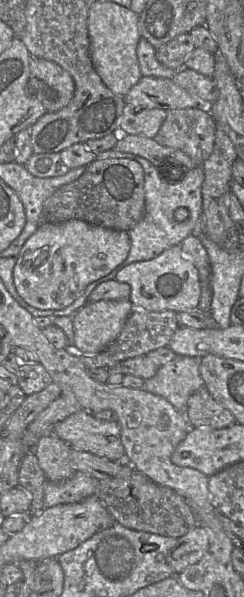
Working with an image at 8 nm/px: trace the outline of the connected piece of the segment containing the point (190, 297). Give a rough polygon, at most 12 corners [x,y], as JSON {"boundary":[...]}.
{"boundary":[[180,246],[119,270],[137,309],[198,308],[199,272]]}

